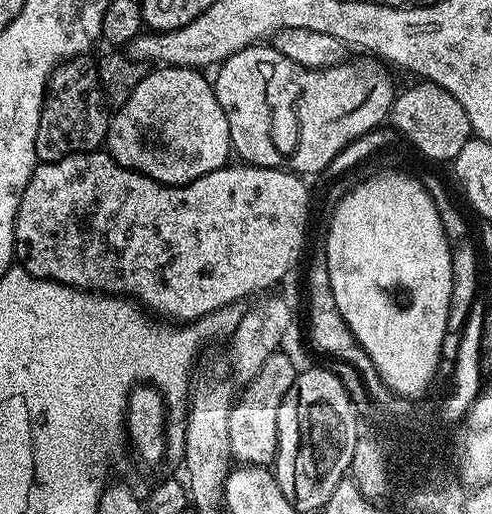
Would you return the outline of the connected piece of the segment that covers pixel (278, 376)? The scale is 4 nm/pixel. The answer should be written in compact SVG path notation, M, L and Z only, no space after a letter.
M278 352L267 356L263 368L249 382L244 383L245 390L236 395L233 407L230 409L228 435L230 436L232 461L242 466L272 467L273 457L277 454L277 433L281 430L281 405L285 397L290 397L294 389L299 366L293 363L293 358L286 352Z

